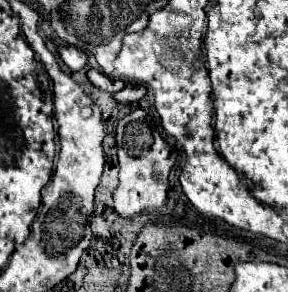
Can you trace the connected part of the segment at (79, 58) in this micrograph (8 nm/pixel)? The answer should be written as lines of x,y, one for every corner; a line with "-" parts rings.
59,47
59,57
71,71
79,71
87,65
87,53
75,47

